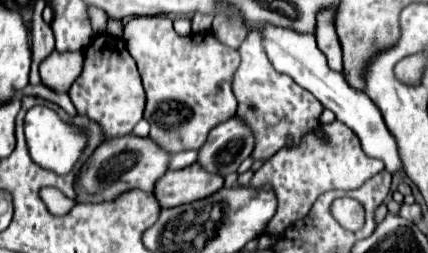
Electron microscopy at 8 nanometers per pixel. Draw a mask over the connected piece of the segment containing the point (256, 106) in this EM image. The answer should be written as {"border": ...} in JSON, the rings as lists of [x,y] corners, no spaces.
{"border":[[[251,36],[249,40],[239,46],[241,64],[233,76],[233,94],[239,100],[239,116],[243,116],[253,132],[257,132],[257,144],[253,150],[253,158],[269,158],[285,144],[295,144],[307,130],[313,130],[319,126],[319,114],[323,110],[321,102],[311,92],[305,92],[299,84],[295,84],[293,78],[277,72],[261,48],[261,36]]]}

